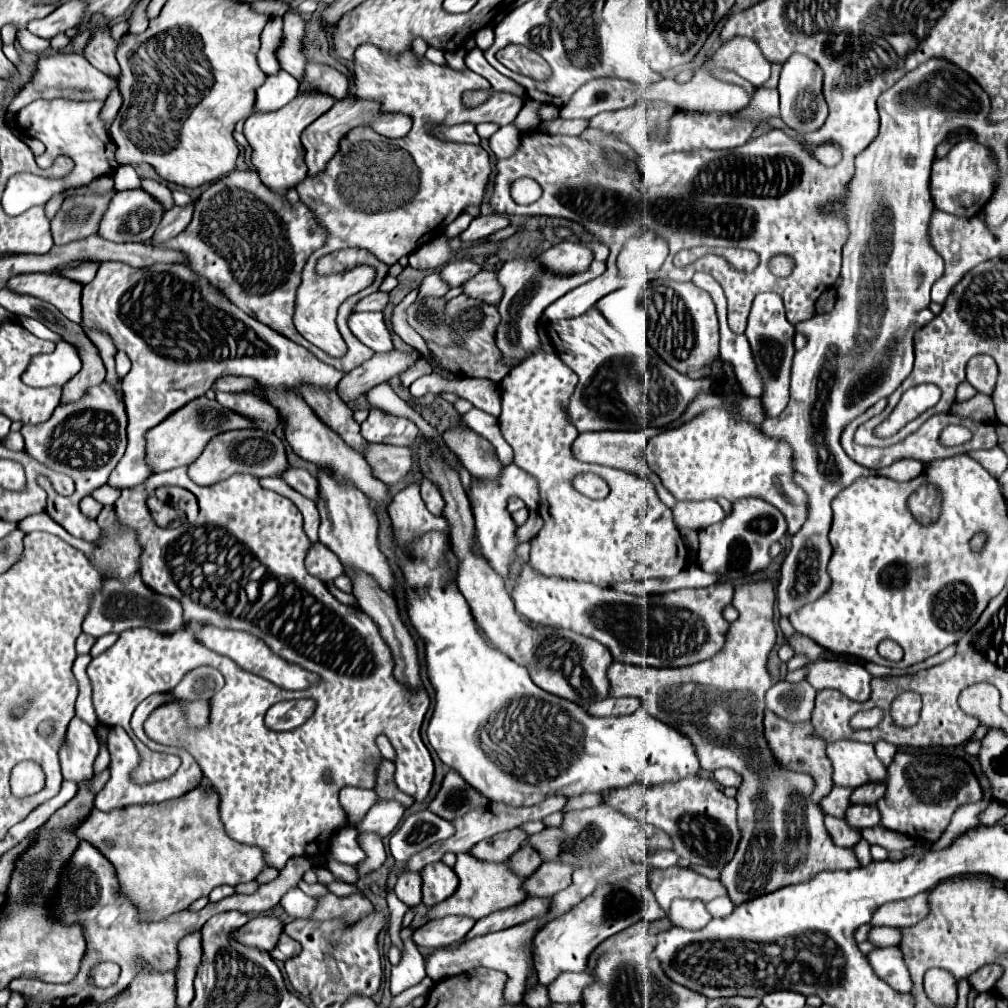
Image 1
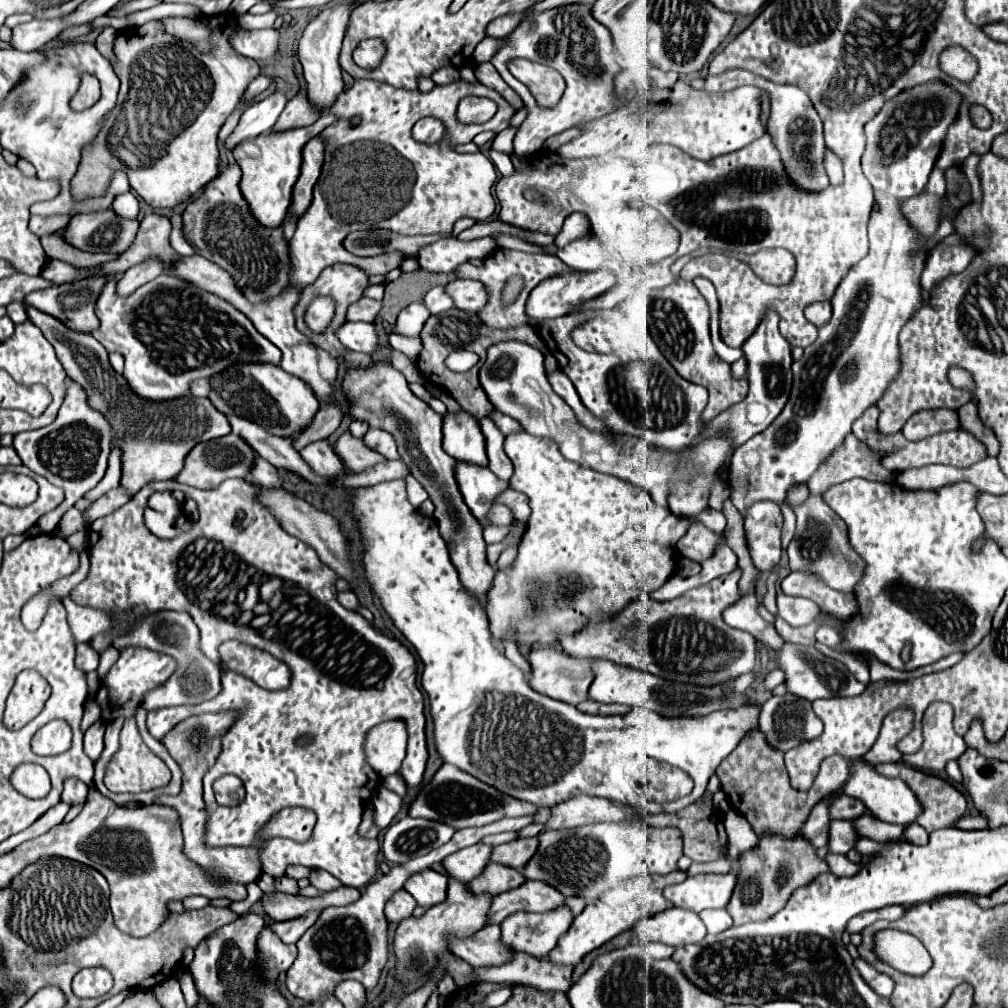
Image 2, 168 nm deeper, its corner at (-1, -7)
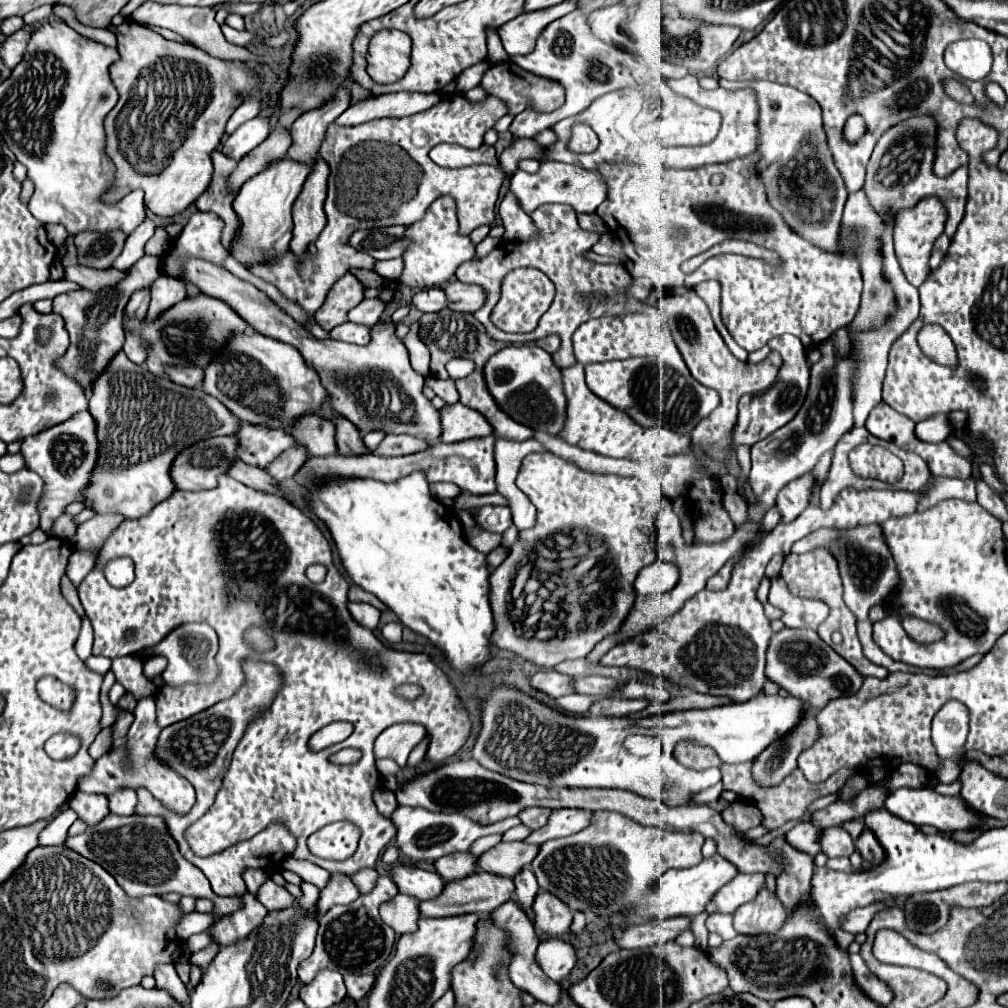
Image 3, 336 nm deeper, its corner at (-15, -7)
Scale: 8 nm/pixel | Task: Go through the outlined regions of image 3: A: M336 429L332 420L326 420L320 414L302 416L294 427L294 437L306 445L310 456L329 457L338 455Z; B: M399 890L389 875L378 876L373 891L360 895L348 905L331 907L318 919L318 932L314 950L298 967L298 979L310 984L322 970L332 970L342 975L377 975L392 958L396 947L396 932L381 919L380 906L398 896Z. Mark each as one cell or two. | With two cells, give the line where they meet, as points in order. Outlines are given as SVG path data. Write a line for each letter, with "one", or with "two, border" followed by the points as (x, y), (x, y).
A: one
B: one

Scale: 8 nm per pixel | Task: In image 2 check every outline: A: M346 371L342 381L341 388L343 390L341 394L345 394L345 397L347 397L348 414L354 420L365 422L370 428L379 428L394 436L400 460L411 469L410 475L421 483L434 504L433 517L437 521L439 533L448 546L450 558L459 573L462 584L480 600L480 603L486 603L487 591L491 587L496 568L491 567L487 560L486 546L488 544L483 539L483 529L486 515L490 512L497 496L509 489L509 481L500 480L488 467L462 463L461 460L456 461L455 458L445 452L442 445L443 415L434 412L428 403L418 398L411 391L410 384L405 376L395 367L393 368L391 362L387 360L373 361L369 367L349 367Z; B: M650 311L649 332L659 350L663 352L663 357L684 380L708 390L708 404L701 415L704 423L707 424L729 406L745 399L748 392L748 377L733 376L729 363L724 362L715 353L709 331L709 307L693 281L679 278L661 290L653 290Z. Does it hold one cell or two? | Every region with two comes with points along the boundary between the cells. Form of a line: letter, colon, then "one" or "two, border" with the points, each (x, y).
A: two, border (456, 461), (453, 467), (454, 480), (458, 485), (464, 503), (470, 512), (483, 524)
B: one

